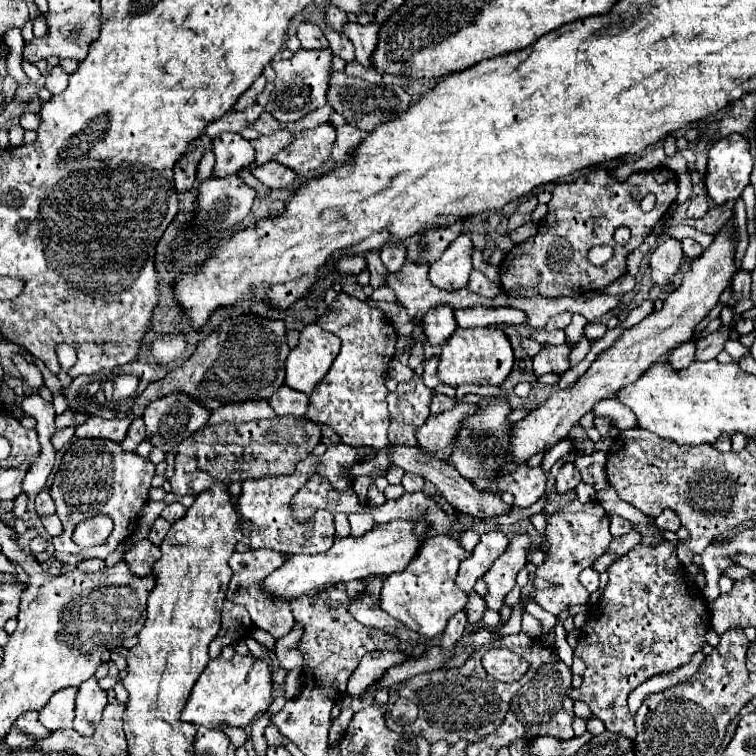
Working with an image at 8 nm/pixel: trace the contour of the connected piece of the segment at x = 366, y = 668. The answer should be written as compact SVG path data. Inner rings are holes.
M371 651L365 653L363 659L357 665L357 671L353 671L353 675L349 677L349 685L347 685L347 693L357 697L361 695L369 685L373 685L375 681L381 679L381 675L397 665L405 661L405 653L399 651Z

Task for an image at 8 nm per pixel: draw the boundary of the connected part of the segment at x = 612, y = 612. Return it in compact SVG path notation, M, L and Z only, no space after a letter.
M669 541L659 545L637 545L627 555L615 559L607 571L609 583L603 593L605 597L589 611L587 623L579 631L579 645L575 649L575 653L587 663L583 685L579 689L571 689L569 697L585 701L593 715L599 717L609 731L621 731L625 737L635 739L635 725L627 709L627 695L645 679L689 663L691 655L707 643L705 633L711 627L711 615L703 593L679 563L675 545Z

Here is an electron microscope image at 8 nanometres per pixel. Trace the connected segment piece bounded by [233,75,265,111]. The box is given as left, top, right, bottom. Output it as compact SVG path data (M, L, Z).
M261 75L241 97L239 97L239 101L233 105L233 111L237 111L237 109L247 109L251 103L255 103L257 101L257 97L259 97L259 93L265 89L265 77Z

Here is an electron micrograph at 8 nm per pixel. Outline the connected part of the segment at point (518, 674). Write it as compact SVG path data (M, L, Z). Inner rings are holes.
M503 647L487 651L482 658L482 664L490 676L507 683L521 679L529 667L529 663L523 657Z

